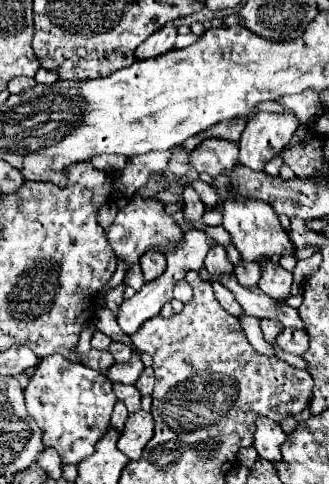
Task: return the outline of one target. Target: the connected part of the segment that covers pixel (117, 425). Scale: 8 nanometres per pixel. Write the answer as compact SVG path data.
M116 402L116 406L114 406L114 412L112 412L110 426L112 426L116 432L122 432L126 418L128 418L128 410L126 410L126 406L124 406L122 402Z

